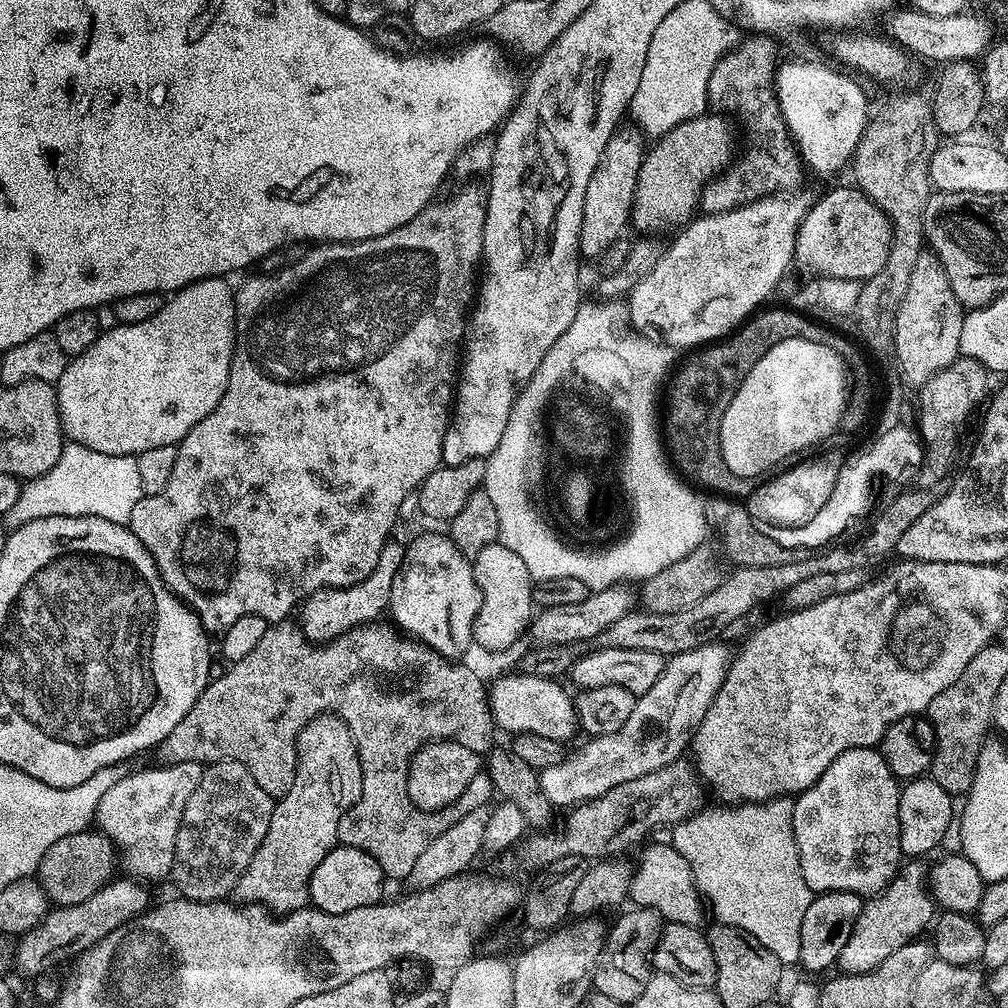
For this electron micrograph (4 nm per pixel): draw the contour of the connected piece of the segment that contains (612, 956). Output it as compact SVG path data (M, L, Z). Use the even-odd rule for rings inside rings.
M632 906L629 909L629 912L621 911L612 929L607 929L592 975L593 989L614 998L614 1002L622 1006L632 1005L634 998L646 990L646 982L654 975L652 951L656 949L662 927L662 918L653 908Z

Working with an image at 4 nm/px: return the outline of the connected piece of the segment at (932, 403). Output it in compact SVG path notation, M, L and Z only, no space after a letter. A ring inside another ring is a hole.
M957 358L949 368L927 380L923 388L919 389L919 439L924 449L923 463L932 471L934 479L940 480L947 474L948 467L956 456L956 431L971 418L976 407L979 409L985 403L984 391L988 388L988 378L990 372L978 361Z

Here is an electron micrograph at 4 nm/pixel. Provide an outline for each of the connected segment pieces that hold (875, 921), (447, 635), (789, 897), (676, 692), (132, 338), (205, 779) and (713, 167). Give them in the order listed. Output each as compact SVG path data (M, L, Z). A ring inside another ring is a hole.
M905 863L880 893L864 900L864 909L858 914L858 922L854 922L854 934L850 934L850 942L846 942L838 961L841 973L874 970L878 962L890 958L894 950L917 939L920 931L924 927L925 931L933 923L934 896L930 891L930 872L920 864L923 863Z
M428 532L420 536L411 545L404 549L402 566L394 578L394 586L390 590L390 602L388 612L392 616L391 623L401 633L415 638L426 648L432 648L439 656L445 658L460 658L468 647L472 648L474 641L472 631L474 630L475 616L482 606L483 594L480 586L475 580L473 572L473 561L465 556L462 550L453 542L451 535L435 536Z
M791 799L765 800L762 804L742 804L739 806L715 806L705 812L693 811L686 820L671 829L670 843L686 858L694 874L694 882L701 897L706 901L717 921L735 928L746 930L770 954L774 954L785 966L800 964L802 946L802 917L810 906L813 893L802 878L802 866L798 858L798 846L794 842L792 815L794 803Z
M720 642L700 644L694 650L686 650L682 654L671 657L664 665L664 672L646 690L646 694L637 696L634 710L630 710L630 718L614 734L594 736L585 739L580 749L569 751L567 759L558 762L558 766L546 766L539 769L541 792L557 809L571 810L587 800L606 794L606 790L614 790L614 786L622 786L622 782L634 782L634 778L642 778L642 774L650 774L654 770L662 770L662 766L675 764L685 755L689 747L692 733L700 724L700 719L712 704L714 694L718 692L730 663L730 648Z
M213 278L187 284L185 288L179 288L165 299L162 310L158 310L154 318L146 318L146 322L117 324L112 329L101 331L94 346L90 346L90 350L71 357L62 370L62 378L54 385L65 437L73 444L81 444L90 450L98 450L98 454L135 457L140 456L146 450L154 450L154 446L177 445L182 438L186 438L186 434L190 434L190 430L194 430L194 426L198 426L198 422L202 422L202 418L206 418L206 414L210 414L210 410L218 406L226 390L226 378L230 378L230 362L236 345L236 297L233 285L228 285L228 282L224 278Z
M220 760L205 767L198 790L190 794L178 830L176 863L171 879L180 887L179 895L186 900L222 900L231 897L232 887L245 879L244 871L250 858L262 846L274 798L254 782L254 774L242 762Z
M705 114L698 118L690 118L665 136L655 141L653 148L649 147L644 153L644 161L638 170L634 196L632 198L631 227L640 232L669 232L675 233L685 227L697 215L700 206L700 195L704 193L712 180L717 179L733 163L732 155L736 152L736 132L727 115Z

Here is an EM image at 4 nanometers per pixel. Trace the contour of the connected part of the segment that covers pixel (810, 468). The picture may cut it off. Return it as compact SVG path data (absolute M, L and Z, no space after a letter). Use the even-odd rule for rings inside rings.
M824 456L821 460L808 460L805 464L796 464L793 468L786 469L785 472L777 471L772 474L777 476L769 475L761 479L756 489L746 497L746 507L754 526L766 526L766 534L770 532L770 528L778 532L804 530L806 524L812 522L818 510L822 510L833 496L841 463L840 456Z

